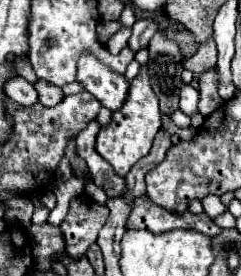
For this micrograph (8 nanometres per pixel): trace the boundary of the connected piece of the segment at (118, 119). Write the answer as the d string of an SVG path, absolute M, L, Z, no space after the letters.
M140 67L140 73L130 83L130 93L126 97L126 105L122 105L122 109L118 109L118 113L112 113L112 121L100 129L98 141L96 141L96 151L114 167L116 175L126 177L126 173L132 169L132 165L150 151L154 135L158 133L160 125L162 123L160 123L158 97L150 87L146 67Z

